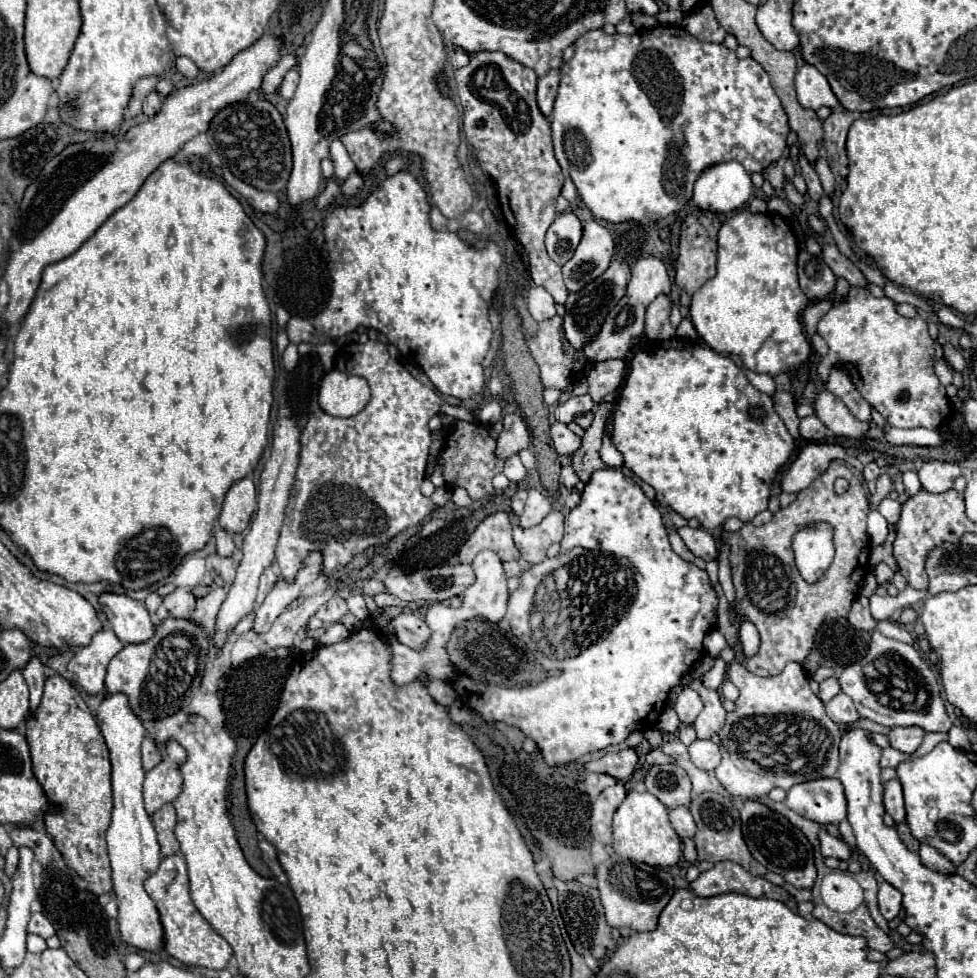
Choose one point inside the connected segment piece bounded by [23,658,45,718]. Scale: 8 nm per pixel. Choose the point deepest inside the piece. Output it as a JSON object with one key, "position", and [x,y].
{"position":[33,672]}

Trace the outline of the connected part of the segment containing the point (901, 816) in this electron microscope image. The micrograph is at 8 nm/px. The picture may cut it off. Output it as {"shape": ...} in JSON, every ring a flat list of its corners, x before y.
{"shape":[[897,778,889,780,885,784,885,794,883,794,883,804,887,814,893,816,895,822,903,822,905,820,905,804,903,804,903,790,901,790,901,782]]}

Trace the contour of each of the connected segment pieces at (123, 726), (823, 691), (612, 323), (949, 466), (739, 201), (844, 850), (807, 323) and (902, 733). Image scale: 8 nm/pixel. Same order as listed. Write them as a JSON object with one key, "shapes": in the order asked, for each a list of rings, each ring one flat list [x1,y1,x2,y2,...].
{"shapes":[[[125,694,103,696,97,710,101,720,101,732,111,752,113,766,113,818,107,830,107,848,113,868,113,892,119,906,119,932,125,944,147,950,161,952,165,948,163,924,159,920,159,910,155,902,143,888,143,882,157,870,161,862,161,852,157,844,157,832,143,806,143,766,141,766,141,742,145,738,145,728,141,720,129,708]],[[827,678,827,680,823,680,821,684,819,684,819,698,823,700,823,702,829,702,833,696,837,696,841,692,841,688,839,688,839,682,837,682,837,678]],[[653,256,639,260,631,270,631,280,627,284,625,296,605,318,601,330,597,332,597,338,593,338,593,342,589,342,589,346,585,346,585,350,581,350,585,360,603,362,603,360,611,360,611,358,629,358,635,352,635,348,643,336,647,306,653,302,653,298,657,294,669,294,669,292,671,292,671,280,667,276,665,264]],[[929,460,923,462,923,466,917,470,921,486,931,492,931,494,941,494,945,490,953,488,955,478,961,476,961,468,953,462,939,462,939,460]],[[731,160,707,168,695,182,693,202,701,210,715,214,729,214,741,210,749,196,753,194,753,184,745,168]],[[819,830,819,842,821,842,821,854,833,856,837,860,849,860,853,856,853,848,837,836,831,836,827,830]],[[819,300,819,302,813,302,805,312,803,312,803,326,807,330,809,336,815,334,817,330,817,322,821,320,821,316,831,308,833,304,829,300]],[[905,726,905,728,893,728,889,734,889,740,893,748,913,754,923,742,923,736,925,736,925,730,921,730,919,726]]]}

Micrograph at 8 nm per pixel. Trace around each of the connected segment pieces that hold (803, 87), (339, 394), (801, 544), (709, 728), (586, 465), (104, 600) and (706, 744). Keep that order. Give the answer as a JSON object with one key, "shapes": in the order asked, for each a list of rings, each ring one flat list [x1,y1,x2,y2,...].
{"shapes":[[[803,64,797,70,795,88,797,88,797,100,805,108,819,110,821,106,835,108,839,104,839,100,835,98,827,78,811,64]],[[331,370,323,376,319,388,319,406,329,416,349,418,359,414,371,398,369,384,361,376]],[[813,522,793,534,793,554,799,574,805,582,817,582,831,566,835,556,833,526]],[[685,674,669,691,667,706,674,707,679,693,685,686,691,686,693,690,697,690,703,704,705,704,705,708,701,710,701,714,693,722,697,738,711,738,713,734,717,734,721,730,721,726,725,724,725,714,727,714,723,704,721,704,719,692,717,690,707,690,699,680,691,678,691,674]],[[601,402,597,406,593,424,583,434,581,448,571,456,571,466,575,468,575,474,581,478,583,484,591,480,591,474,595,470,607,468,599,458,599,448,601,448,601,438,605,434,605,424,607,424,607,418,611,416,611,410,613,410,611,402]],[[101,594,99,604,107,614,107,620,115,636,123,644,147,642,155,634,155,624,143,602,137,602,125,594]],[[695,740,691,746,689,746,689,754,691,754,691,760,697,768,701,770,715,770,721,762,721,750,715,742,711,740]]]}

